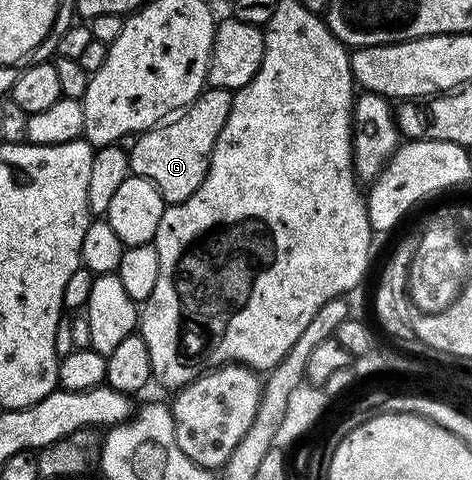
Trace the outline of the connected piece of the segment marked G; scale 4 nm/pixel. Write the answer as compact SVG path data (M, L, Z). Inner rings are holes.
M208 87L191 103L190 108L180 111L178 115L164 123L156 124L154 128L149 128L146 132L138 133L133 140L135 145L130 145L129 148L131 175L145 178L158 186L167 204L185 202L185 198L193 195L201 186L204 178L207 177L207 165L211 158L211 151L215 149L215 143L229 118L232 106L232 89Z

